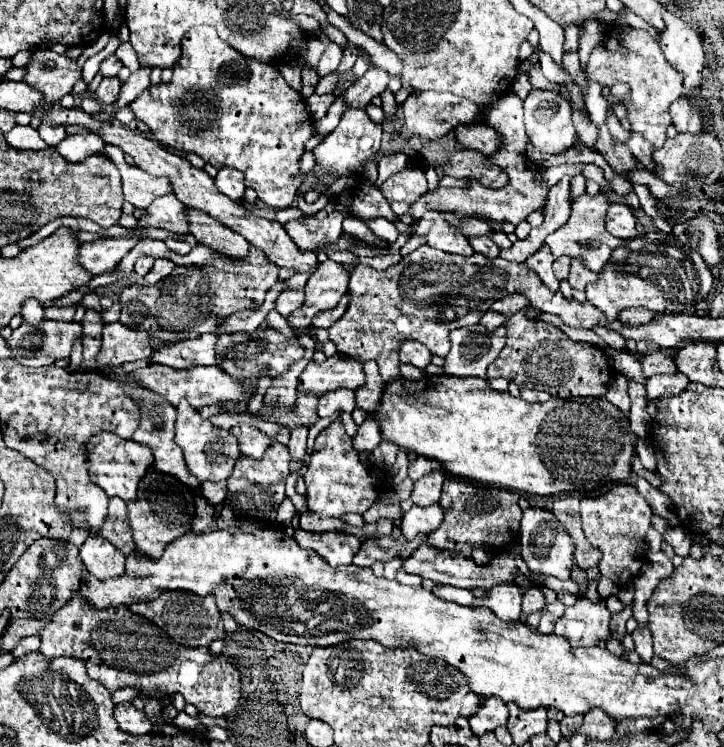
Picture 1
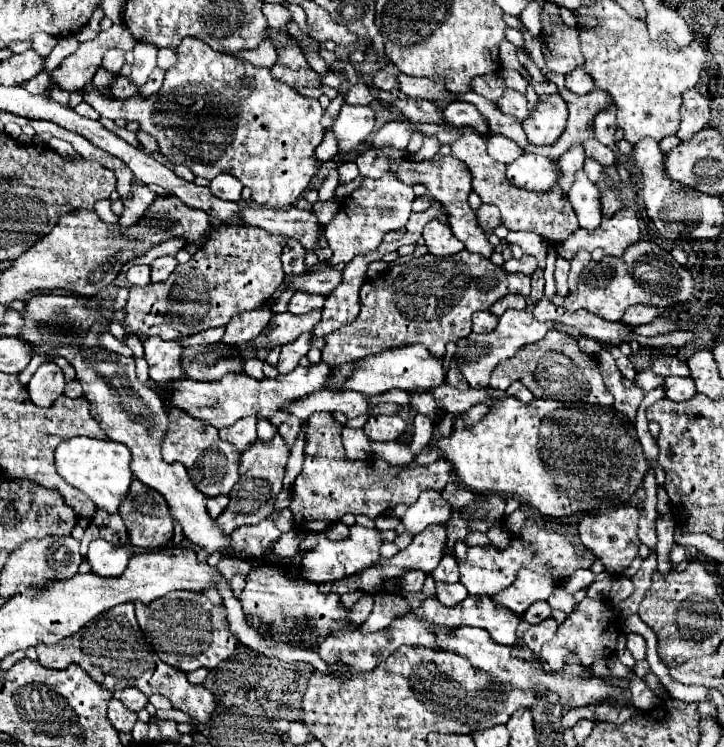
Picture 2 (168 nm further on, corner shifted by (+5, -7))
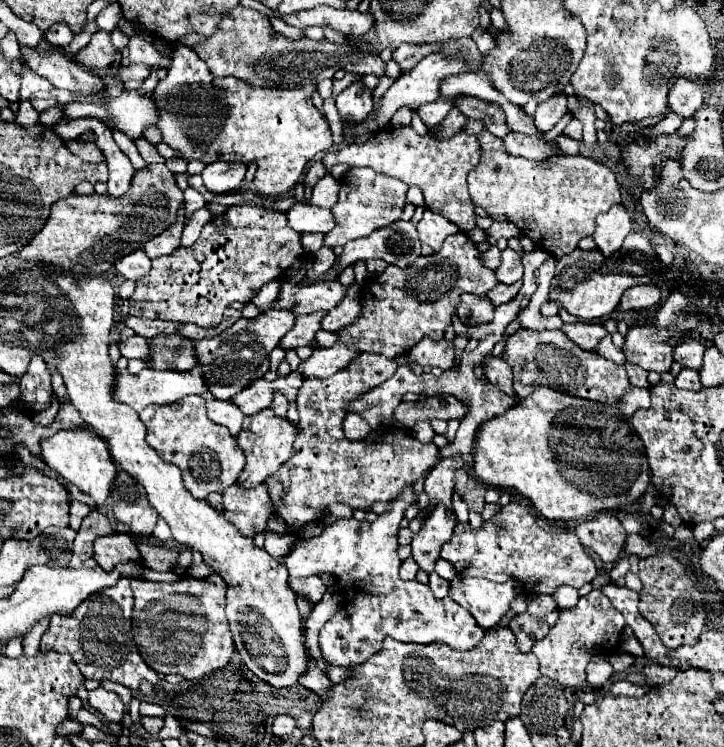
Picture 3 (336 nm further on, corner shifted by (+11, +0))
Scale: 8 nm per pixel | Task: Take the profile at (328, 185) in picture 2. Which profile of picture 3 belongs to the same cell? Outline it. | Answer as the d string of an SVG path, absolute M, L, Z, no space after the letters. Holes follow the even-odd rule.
M394 127L394 129L384 129L376 133L368 143L364 145L350 145L340 151L330 151L328 155L322 157L322 163L326 169L332 169L336 163L346 163L350 167L370 167L376 173L384 173L388 177L396 177L404 181L406 185L416 185L424 193L426 207L430 211L436 211L454 225L462 233L468 233L476 227L476 213L474 213L474 203L468 195L468 185L466 177L468 171L478 163L480 157L480 147L476 139L464 133L456 133L450 139L432 139L430 135L416 135L412 127Z

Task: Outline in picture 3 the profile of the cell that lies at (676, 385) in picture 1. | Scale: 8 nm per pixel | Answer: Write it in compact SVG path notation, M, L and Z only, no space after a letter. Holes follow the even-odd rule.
M682 369L682 371L676 375L674 385L676 385L678 389L692 389L692 391L702 389L700 379L698 379L698 371L696 371L696 369Z

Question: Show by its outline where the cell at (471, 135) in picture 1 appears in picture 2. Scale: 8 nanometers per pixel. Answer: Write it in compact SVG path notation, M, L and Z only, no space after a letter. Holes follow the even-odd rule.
M490 134L488 136L488 154L502 164L512 164L514 160L518 160L522 156L522 150L510 138L500 136L500 134Z

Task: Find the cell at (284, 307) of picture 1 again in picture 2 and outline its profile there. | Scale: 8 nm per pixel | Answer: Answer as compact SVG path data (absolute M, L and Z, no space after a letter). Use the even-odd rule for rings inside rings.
M296 292L288 304L288 310L294 312L294 314L304 314L304 312L310 312L310 310L322 310L324 306L324 296L320 294L302 294L302 292Z

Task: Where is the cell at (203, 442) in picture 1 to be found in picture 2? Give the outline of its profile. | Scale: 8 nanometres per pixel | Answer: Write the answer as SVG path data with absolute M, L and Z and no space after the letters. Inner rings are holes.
M170 408L168 410L168 432L162 442L162 458L166 462L180 462L186 466L188 476L192 484L204 494L204 496L228 496L232 486L238 482L238 458L240 452L230 446L230 442L224 442L218 436L218 430L210 426L208 422L202 422L184 410Z

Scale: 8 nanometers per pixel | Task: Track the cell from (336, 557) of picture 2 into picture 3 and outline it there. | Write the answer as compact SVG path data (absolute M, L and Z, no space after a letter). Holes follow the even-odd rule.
M408 487L408 491L404 491L404 495L400 495L400 497L396 497L390 503L390 509L384 515L380 515L374 523L356 521L354 517L338 519L332 525L328 525L318 537L302 541L288 555L286 567L288 567L292 577L306 578L310 575L330 573L330 575L338 577L338 581L340 581L340 587L344 595L343 609L336 613L336 619L330 619L319 632L318 645L320 645L320 651L322 651L322 659L326 663L340 665L340 667L354 667L356 663L362 663L364 659L374 655L382 647L382 641L386 637L392 637L392 639L402 641L402 643L426 643L428 645L428 643L440 641L440 643L450 645L452 649L472 649L488 633L488 629L480 627L476 623L476 619L472 617L472 613L466 611L464 607L456 605L454 599L450 599L450 597L436 599L428 585L422 585L420 581L402 581L398 577L400 557L396 553L396 549L398 549L396 533L398 533L398 525L404 517L406 507L412 505L414 501L416 501L414 491L412 491L412 487Z

